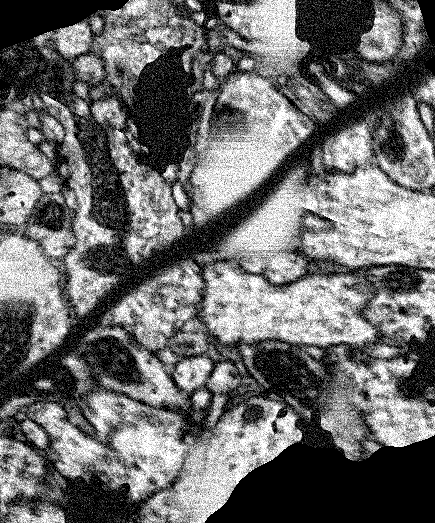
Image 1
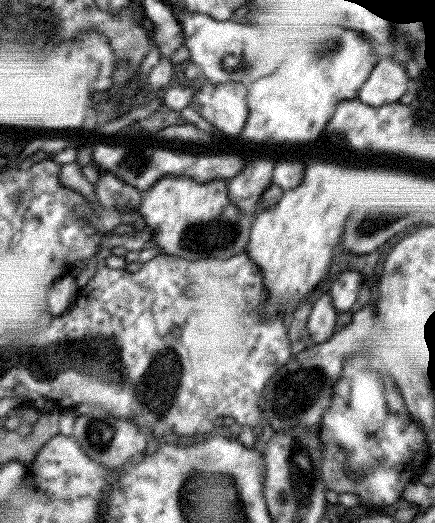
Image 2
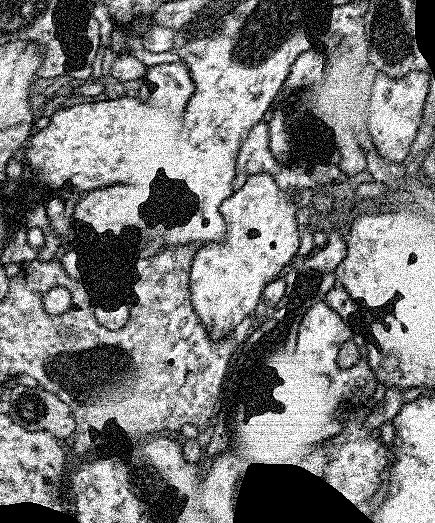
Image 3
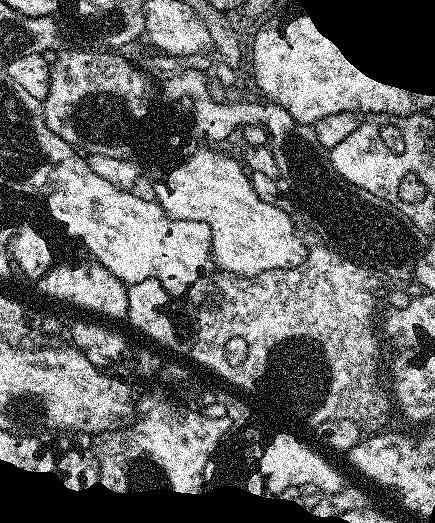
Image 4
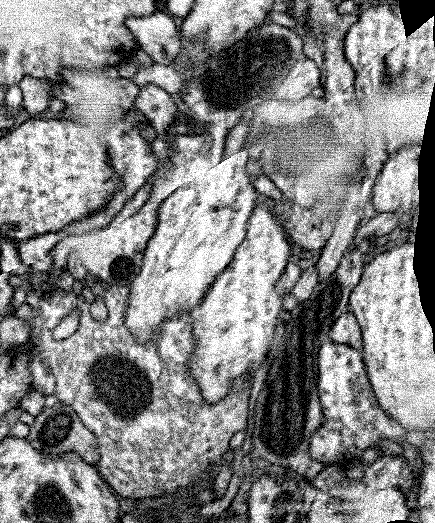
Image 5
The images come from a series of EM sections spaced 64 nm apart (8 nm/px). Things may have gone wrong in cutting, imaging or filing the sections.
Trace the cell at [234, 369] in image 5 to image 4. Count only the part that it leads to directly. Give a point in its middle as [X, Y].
[248, 235]

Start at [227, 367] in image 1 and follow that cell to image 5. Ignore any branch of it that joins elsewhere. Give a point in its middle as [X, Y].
[303, 289]

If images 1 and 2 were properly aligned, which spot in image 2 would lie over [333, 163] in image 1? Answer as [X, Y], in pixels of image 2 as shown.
[240, 123]

